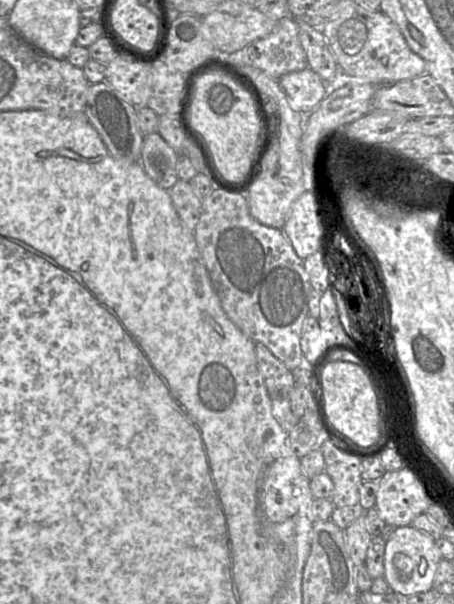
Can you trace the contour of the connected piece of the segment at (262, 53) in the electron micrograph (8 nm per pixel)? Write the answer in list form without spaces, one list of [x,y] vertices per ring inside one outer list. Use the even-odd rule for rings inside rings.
[[[291,16],[277,22],[273,31],[245,48],[253,66],[272,78],[308,68],[299,26]]]

